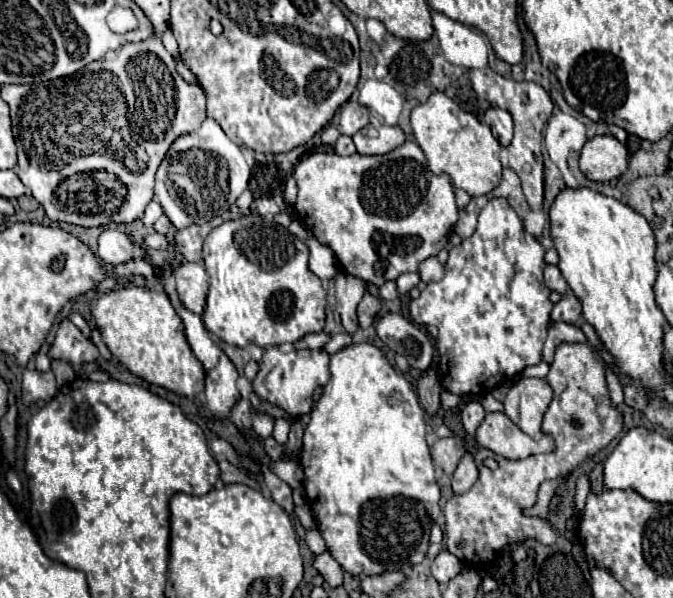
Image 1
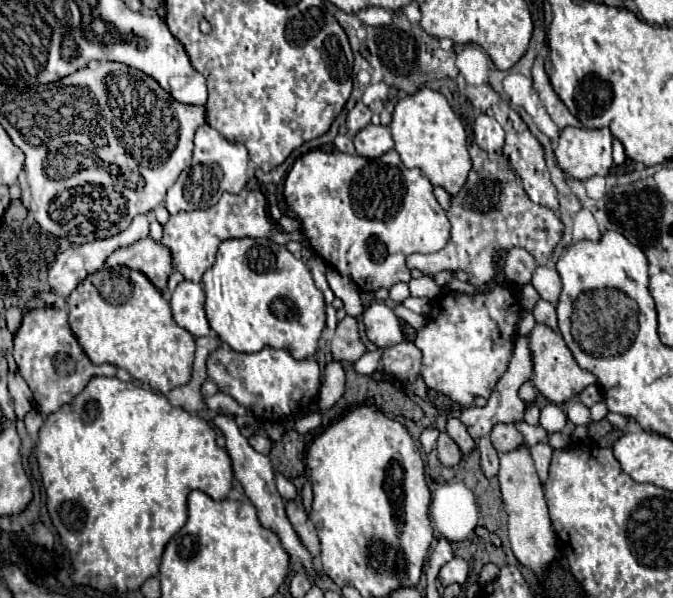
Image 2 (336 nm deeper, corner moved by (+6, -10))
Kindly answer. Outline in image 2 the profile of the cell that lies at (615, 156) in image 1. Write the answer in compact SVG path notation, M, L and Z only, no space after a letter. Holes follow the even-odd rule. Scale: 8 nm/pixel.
M564 127L558 135L554 157L558 167L574 179L588 179L592 175L606 177L612 167L612 133L608 127L602 129L582 129L582 127Z

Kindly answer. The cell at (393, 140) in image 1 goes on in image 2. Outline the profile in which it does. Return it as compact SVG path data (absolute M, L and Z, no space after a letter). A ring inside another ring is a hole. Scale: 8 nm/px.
M370 123L362 131L356 133L354 145L356 145L358 155L368 157L368 159L376 159L394 147L390 127Z

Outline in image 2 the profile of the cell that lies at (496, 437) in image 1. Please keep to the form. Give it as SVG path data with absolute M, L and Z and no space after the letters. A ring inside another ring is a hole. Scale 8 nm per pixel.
M498 423L490 433L490 441L494 443L498 453L504 453L504 451L510 451L510 449L520 449L524 439L522 439L520 431L516 429L516 425Z

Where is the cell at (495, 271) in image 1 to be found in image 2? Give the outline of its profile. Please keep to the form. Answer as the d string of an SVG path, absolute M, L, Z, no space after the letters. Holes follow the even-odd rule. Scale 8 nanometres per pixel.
M496 285L476 295L444 293L432 299L428 323L418 331L414 341L422 351L422 377L426 385L448 395L462 407L472 407L478 395L488 399L508 369L520 309L516 287L510 285L508 289L506 285Z

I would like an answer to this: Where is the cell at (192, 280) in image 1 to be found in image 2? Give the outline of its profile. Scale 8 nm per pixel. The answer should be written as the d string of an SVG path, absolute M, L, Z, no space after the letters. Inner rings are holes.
M182 281L170 299L174 321L190 331L194 337L210 333L210 325L204 313L204 291L198 283Z

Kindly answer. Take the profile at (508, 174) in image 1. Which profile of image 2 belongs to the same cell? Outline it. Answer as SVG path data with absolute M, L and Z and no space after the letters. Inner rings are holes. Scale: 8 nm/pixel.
M470 145L470 159L472 171L458 195L452 195L450 209L446 211L452 223L450 241L436 253L410 255L406 259L408 267L420 269L424 275L436 275L440 271L466 271L470 284L484 285L500 273L500 265L510 247L522 247L536 259L538 265L546 265L564 233L560 217L548 207L530 201L522 187L522 179L508 163L492 161L488 153L476 145Z

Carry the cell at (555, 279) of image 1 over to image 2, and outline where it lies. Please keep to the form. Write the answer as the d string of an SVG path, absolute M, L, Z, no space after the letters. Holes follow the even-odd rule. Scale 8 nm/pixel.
M536 267L534 269L534 277L532 277L532 285L534 289L540 293L542 299L556 303L560 297L560 275L554 267Z

